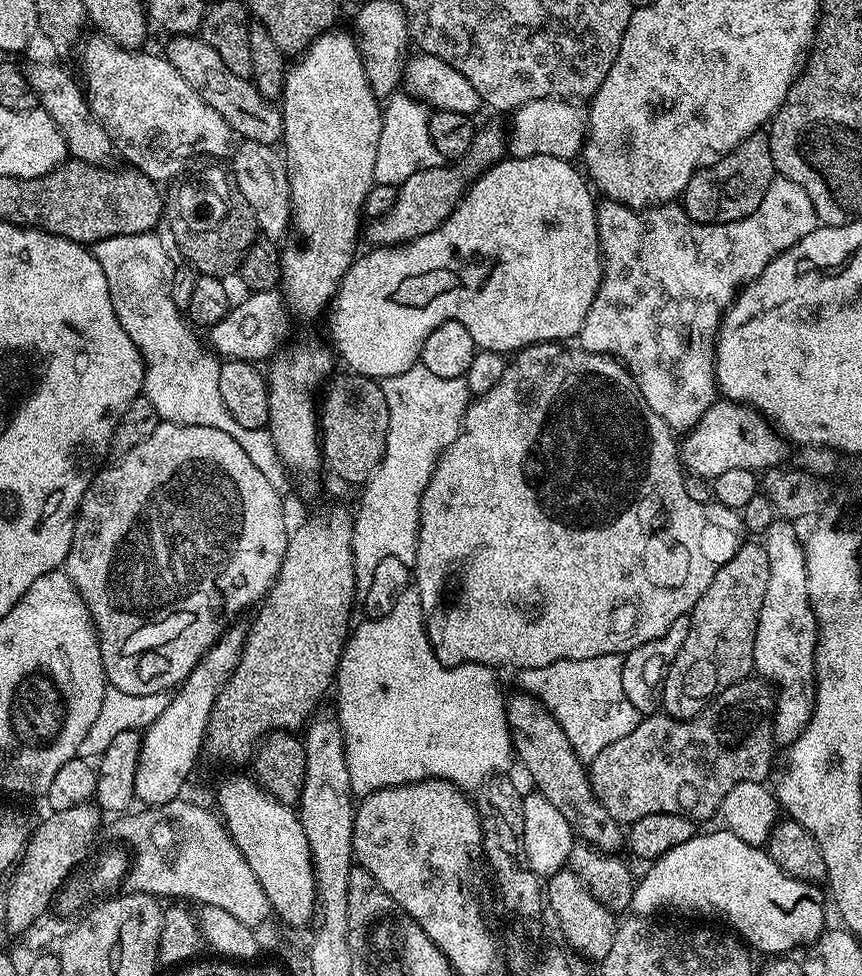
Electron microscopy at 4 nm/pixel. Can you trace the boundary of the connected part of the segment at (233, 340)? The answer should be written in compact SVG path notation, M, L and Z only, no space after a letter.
M279 291L248 292L245 297L237 308L236 305L229 307L227 314L210 329L207 343L211 351L220 358L249 362L261 362L264 359L267 361L275 357L278 349L285 343L283 340L288 332L290 313Z

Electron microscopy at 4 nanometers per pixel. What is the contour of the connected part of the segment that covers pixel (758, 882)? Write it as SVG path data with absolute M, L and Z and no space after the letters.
M721 830L721 832L708 832L697 834L689 838L686 842L682 842L682 846L674 846L674 850L666 850L664 856L659 856L656 860L651 861L647 865L648 873L644 877L635 881L632 889L632 907L631 911L638 916L655 917L655 912L660 912L663 908L681 908L684 912L701 912L704 916L725 916L732 925L731 931L739 936L745 944L751 946L757 953L772 952L768 954L788 954L793 950L791 948L800 948L815 944L816 939L826 931L826 923L824 924L824 896L819 892L815 883L799 880L798 878L790 878L775 862L768 857L767 851L763 847L752 847L740 838L736 837L732 832Z

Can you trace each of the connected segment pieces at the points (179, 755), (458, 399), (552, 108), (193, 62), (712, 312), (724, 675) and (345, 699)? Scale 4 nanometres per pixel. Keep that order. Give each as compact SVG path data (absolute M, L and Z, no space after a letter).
M240 622L233 623L216 639L214 646L200 659L200 664L190 670L190 674L171 693L172 701L140 737L138 770L134 774L136 800L144 806L169 804L177 799L188 780L188 775L196 768L196 759L204 748L204 735L208 733L208 722L214 702L222 686L230 678L240 661L242 646L248 637L247 627Z
M416 363L410 370L402 370L402 374L387 376L382 381L386 410L388 411L388 433L386 434L386 450L382 462L374 470L374 474L362 487L360 505L354 508L352 517L352 553L354 554L354 574L357 589L367 588L374 574L374 566L382 562L382 558L398 558L398 562L409 566L416 563L416 539L420 525L420 499L430 482L432 472L436 468L436 460L454 442L464 423L464 412L470 403L468 381L463 376L458 378L438 378L426 366Z
M547 96L515 109L510 116L512 129L509 127L506 132L507 151L522 158L546 154L550 158L575 161L581 155L588 131L585 109L576 104L579 103L568 98Z
M199 35L174 36L167 41L166 55L174 70L190 82L190 86L227 122L229 128L237 137L244 140L253 140L263 144L279 145L284 138L284 118L279 107L276 108L269 97L258 94L258 90L252 85L251 79L246 76L233 74L218 58L218 54Z
M777 175L776 179L770 182L770 190L766 190L766 198L762 198L762 206L758 206L758 210L754 210L754 214L750 214L738 222L696 224L684 213L683 207L676 202L657 204L654 208L636 211L627 208L625 204L618 204L615 200L609 199L597 203L596 217L598 218L600 255L604 261L604 273L600 279L598 294L594 298L594 302L590 302L590 310L586 310L586 322L582 322L582 330L578 337L579 347L583 348L585 352L597 352L619 358L636 380L636 385L642 390L642 398L646 398L650 410L654 410L654 414L658 414L658 418L662 418L662 422L666 422L674 430L680 430L680 428L690 430L699 422L702 414L706 414L706 410L710 410L718 400L716 331L720 329L720 320L723 318L724 312L736 299L736 293L754 278L758 278L762 274L762 270L766 270L769 262L778 258L778 254L789 252L798 242L802 242L802 238L806 238L806 234L810 234L818 227L814 202L810 202L810 194L806 194L806 190L802 190L802 186L798 186L798 182Z
M760 542L741 543L734 558L730 558L730 562L726 562L722 570L714 574L714 582L710 582L706 594L702 594L702 598L698 598L698 602L692 607L686 642L682 642L680 653L672 659L672 665L664 676L662 708L667 715L675 720L693 720L718 694L722 694L722 690L753 675L754 638L762 602L766 598L766 582L770 582L770 558Z
M415 587L405 588L403 594L394 602L394 610L377 620L361 619L361 624L351 629L344 641L344 652L340 656L340 664L336 667L334 696L336 692L336 709L334 715L340 722L344 735L344 757L346 770L350 774L350 782L357 793L377 792L380 788L393 788L395 784L416 784L419 780L447 780L458 788L465 790L483 789L485 782L497 774L507 773L508 767L514 764L512 751L512 734L506 718L505 693L500 693L500 684L491 667L486 664L443 664L436 656L436 649L428 640L428 629L424 626L424 610L420 602L420 594Z

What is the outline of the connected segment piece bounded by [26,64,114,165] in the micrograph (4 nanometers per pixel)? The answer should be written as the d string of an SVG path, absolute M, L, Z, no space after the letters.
M40 64L37 68L28 68L26 72L28 84L36 92L39 107L54 118L58 130L68 147L71 159L81 160L87 164L103 165L108 155L113 155L112 140L107 130L96 120L96 116L90 110L88 98L84 95L81 85L68 72L63 72L58 65Z

